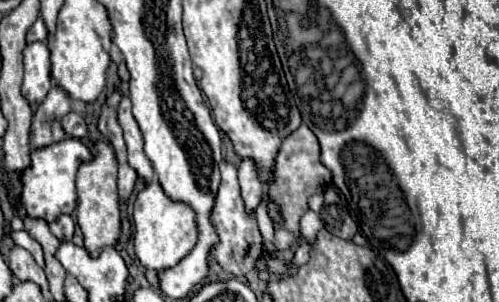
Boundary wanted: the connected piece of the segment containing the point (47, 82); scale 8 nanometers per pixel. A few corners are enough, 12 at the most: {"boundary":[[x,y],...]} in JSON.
{"boundary":[[43,42],[23,50],[21,92],[43,102],[51,88],[49,48]]}

